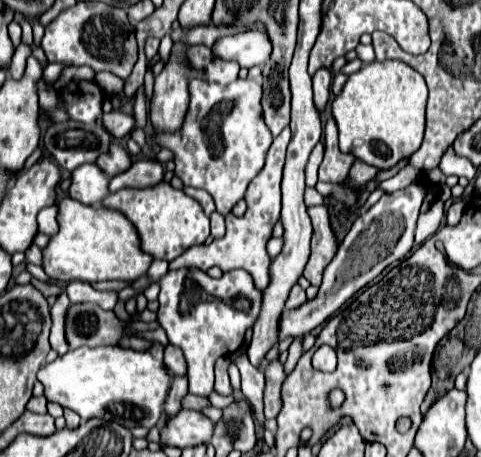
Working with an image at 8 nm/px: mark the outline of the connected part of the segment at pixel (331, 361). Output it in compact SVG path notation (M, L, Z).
M326 345L318 347L318 351L316 351L314 357L312 357L312 365L314 365L316 369L320 369L320 371L334 371L337 366L336 351L332 351L332 349L326 347Z

